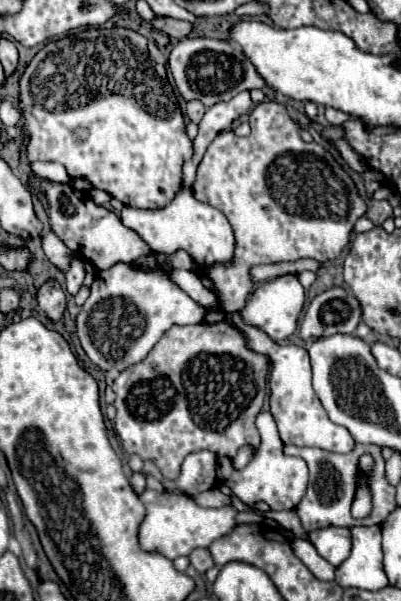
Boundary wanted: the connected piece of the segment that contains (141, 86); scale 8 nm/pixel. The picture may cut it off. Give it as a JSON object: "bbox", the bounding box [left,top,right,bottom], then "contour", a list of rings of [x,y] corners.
{"bbox":[19,27,193,209],"contour":[[[93,27],[93,29],[87,29],[87,31],[73,33],[65,39],[47,43],[31,59],[25,73],[21,75],[21,81],[19,81],[19,109],[23,113],[25,129],[27,129],[27,135],[29,135],[29,143],[27,143],[27,149],[25,149],[25,155],[27,155],[29,161],[57,161],[67,169],[71,179],[89,179],[89,183],[95,189],[103,189],[111,197],[119,199],[123,205],[135,207],[135,209],[163,209],[181,191],[181,185],[183,185],[181,167],[187,159],[191,159],[193,143],[185,133],[185,123],[183,123],[183,115],[181,115],[177,97],[173,93],[173,87],[167,81],[165,57],[157,49],[157,45],[151,43],[149,39],[145,39],[143,35],[139,35],[131,29],[121,29],[121,27],[113,27],[113,29],[95,29]]]}

